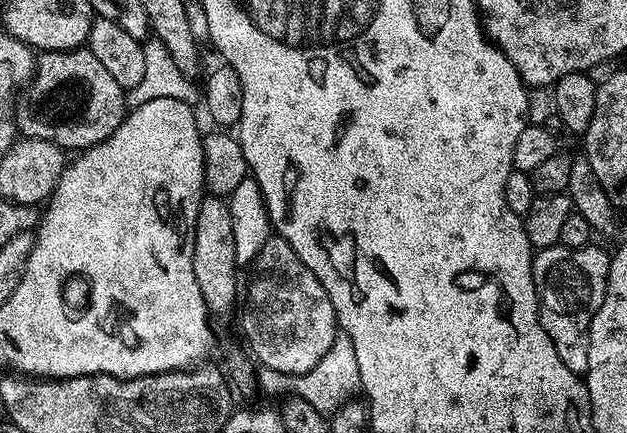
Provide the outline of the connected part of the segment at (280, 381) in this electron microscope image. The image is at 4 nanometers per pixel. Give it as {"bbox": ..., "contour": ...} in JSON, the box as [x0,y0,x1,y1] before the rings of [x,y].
{"bbox":[256,330,361,413],"contour":[[[337,330],[334,337],[334,345],[326,349],[326,357],[301,375],[283,375],[269,367],[260,367],[256,372],[256,382],[259,390],[265,391],[268,395],[280,395],[291,392],[293,396],[302,398],[307,404],[312,405],[314,409],[323,413],[331,413],[340,408],[340,404],[349,397],[355,396],[361,390],[360,370],[358,369],[358,357],[354,354],[354,341],[342,330]]]}

